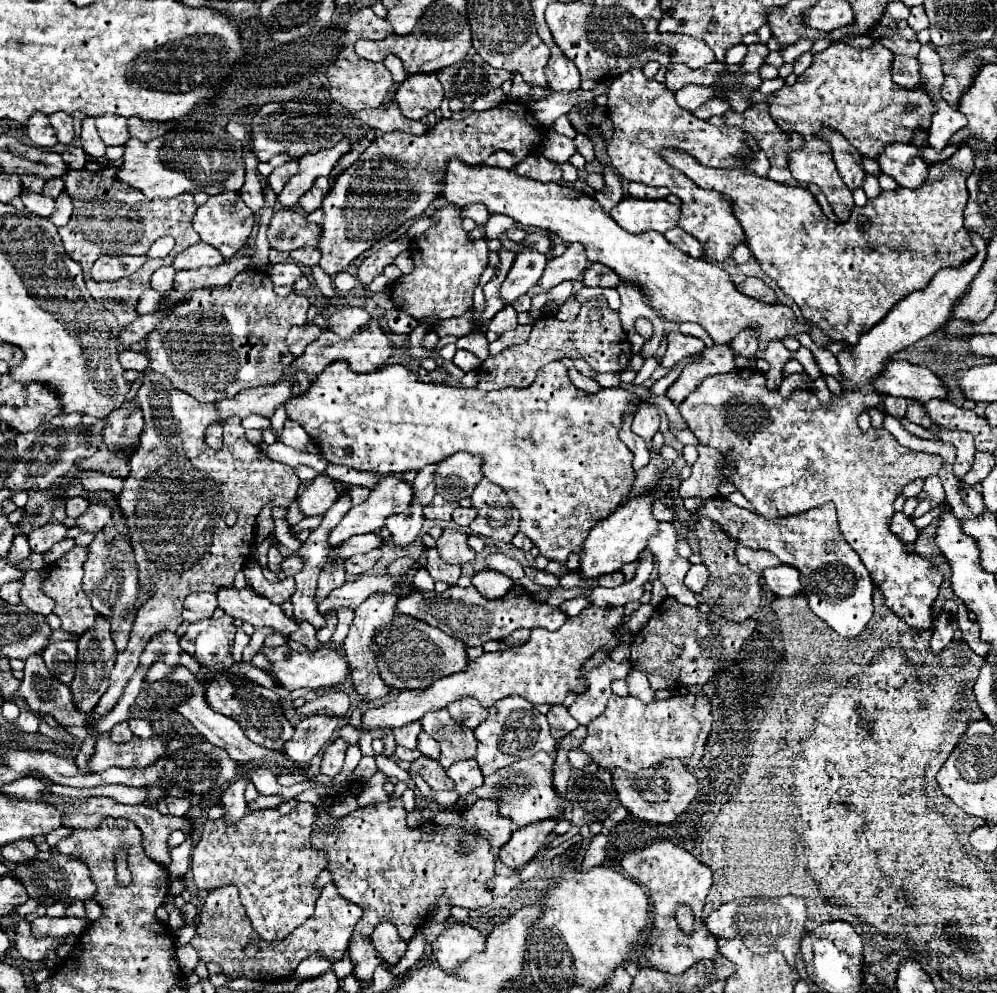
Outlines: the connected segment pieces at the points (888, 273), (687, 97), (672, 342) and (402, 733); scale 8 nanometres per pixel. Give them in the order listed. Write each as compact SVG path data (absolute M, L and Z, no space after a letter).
M967 144L959 146L951 158L931 164L929 176L921 188L909 190L899 186L897 190L883 190L863 208L855 206L851 218L839 224L831 222L823 214L821 206L807 188L785 186L753 172L707 168L691 156L675 150L665 150L663 156L699 188L717 190L733 200L733 212L745 230L751 254L759 260L765 274L771 276L779 288L799 304L801 314L811 324L819 326L831 340L847 340L851 346L857 344L861 334L883 320L901 298L915 290L923 290L935 272L947 266L959 266L975 254L971 236L963 226L963 208L967 202L965 180L973 172L973 150Z
M689 84L683 86L681 90L675 92L677 104L689 112L697 110L697 106L703 106L705 102L713 100L717 94L717 90L713 86L697 86L697 84Z
M669 332L667 334L667 352L663 356L663 366L665 368L671 368L681 358L687 358L691 354L697 354L703 348L705 348L703 340L699 340L695 336L685 336L681 332Z
M411 722L409 726L403 726L403 728L397 728L393 730L393 736L395 736L395 742L409 748L409 750L415 750L417 748L417 738L421 734L421 722Z

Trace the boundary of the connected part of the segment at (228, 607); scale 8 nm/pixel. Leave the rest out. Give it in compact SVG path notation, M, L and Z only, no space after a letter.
M227 586L217 590L217 600L219 608L225 610L227 616L231 618L241 618L243 622L253 624L257 630L263 626L271 626L285 636L291 636L297 630L297 622L287 618L283 610L269 602L269 598L257 594L251 586L245 586L241 590Z

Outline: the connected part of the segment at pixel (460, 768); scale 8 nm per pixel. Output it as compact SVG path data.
M463 760L463 762L449 766L447 776L455 782L455 792L459 796L471 794L475 788L479 788L483 784L483 776L481 776L481 770L475 760Z

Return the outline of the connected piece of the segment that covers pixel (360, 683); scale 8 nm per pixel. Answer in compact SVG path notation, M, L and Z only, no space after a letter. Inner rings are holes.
M371 594L365 604L361 604L355 610L355 620L351 624L351 630L343 642L343 652L349 656L351 662L351 678L353 678L353 686L355 690L367 698L367 700L381 700L391 696L393 688L385 686L383 678L379 676L377 670L377 654L371 650L371 645L375 634L379 634L379 628L385 628L395 614L395 602L397 602L397 594Z

